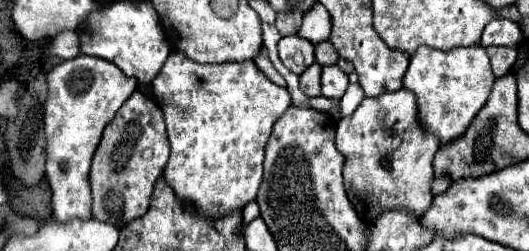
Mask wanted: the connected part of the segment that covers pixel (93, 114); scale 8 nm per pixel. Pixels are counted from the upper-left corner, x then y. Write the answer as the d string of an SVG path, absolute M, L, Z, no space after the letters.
M79 54L55 66L49 76L49 96L45 100L45 138L47 138L47 180L51 186L53 218L67 222L71 218L91 218L89 166L101 140L103 128L113 120L123 102L135 92L135 78L127 78L113 62L97 56Z

